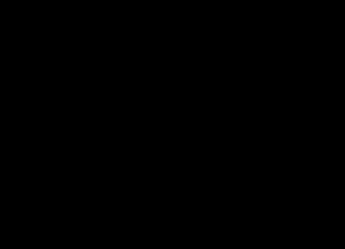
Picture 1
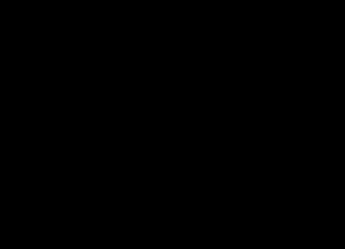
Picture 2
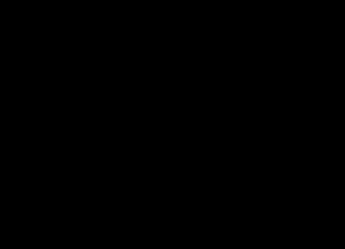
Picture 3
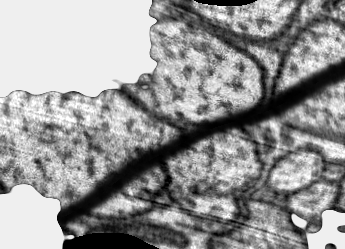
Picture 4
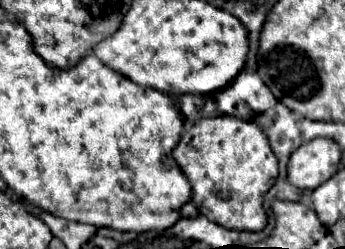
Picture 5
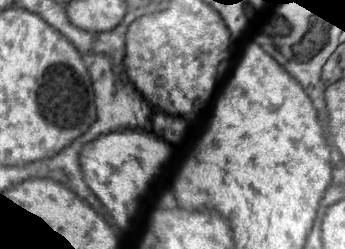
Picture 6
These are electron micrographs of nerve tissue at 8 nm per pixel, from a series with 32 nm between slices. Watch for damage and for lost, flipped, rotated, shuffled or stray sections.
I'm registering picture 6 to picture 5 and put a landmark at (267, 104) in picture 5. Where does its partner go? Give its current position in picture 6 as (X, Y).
(107, 87)

